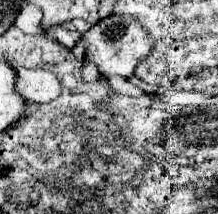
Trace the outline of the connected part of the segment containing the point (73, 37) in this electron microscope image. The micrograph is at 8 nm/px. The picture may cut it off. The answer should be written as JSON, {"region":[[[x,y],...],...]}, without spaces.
{"region":[[[63,22],[59,26],[45,28],[45,34],[47,34],[47,38],[57,40],[59,44],[63,44],[67,48],[73,48],[77,44],[77,40],[79,40],[79,32],[73,28],[71,22]]]}

